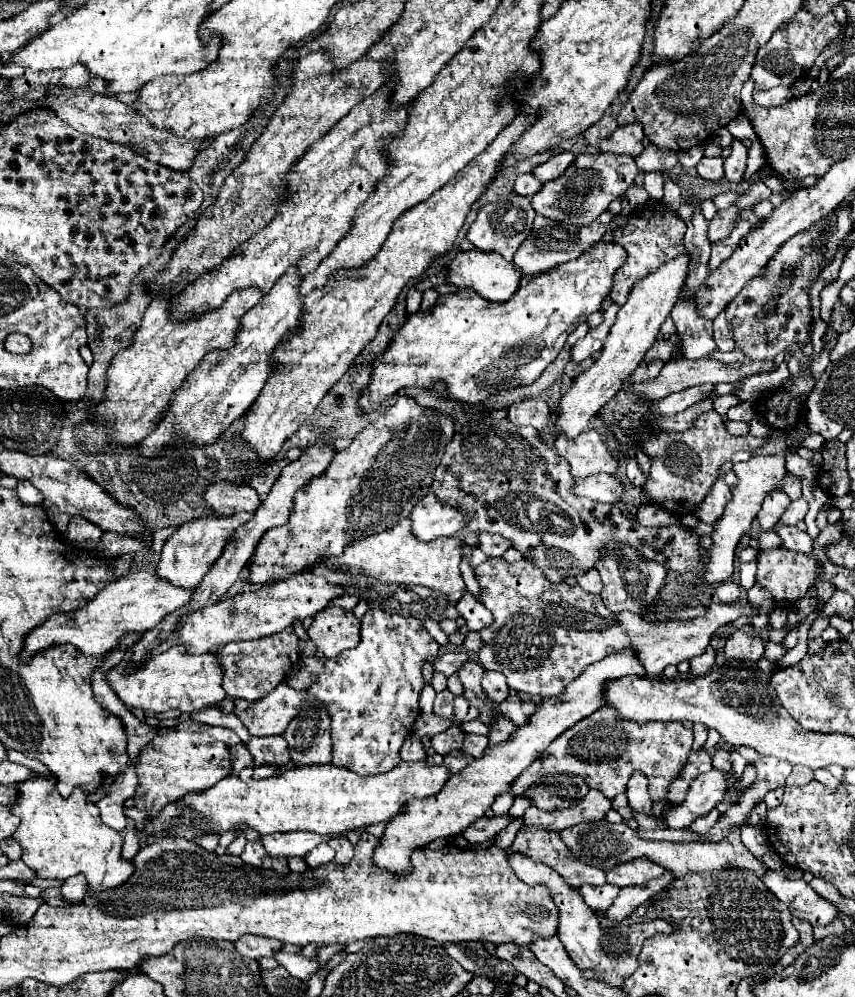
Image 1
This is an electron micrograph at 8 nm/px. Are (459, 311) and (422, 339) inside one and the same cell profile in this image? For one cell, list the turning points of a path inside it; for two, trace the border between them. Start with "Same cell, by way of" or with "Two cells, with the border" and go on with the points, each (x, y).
Same cell, by way of (441, 324)

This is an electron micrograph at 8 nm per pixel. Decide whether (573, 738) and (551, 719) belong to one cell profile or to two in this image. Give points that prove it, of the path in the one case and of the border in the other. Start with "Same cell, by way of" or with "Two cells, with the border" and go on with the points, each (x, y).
Two cells, with the border (550, 744), (553, 743), (558, 737), (561, 737), (562, 733), (565, 733), (568, 729), (573, 728), (574, 725), (577, 725), (578, 721), (583, 721)

